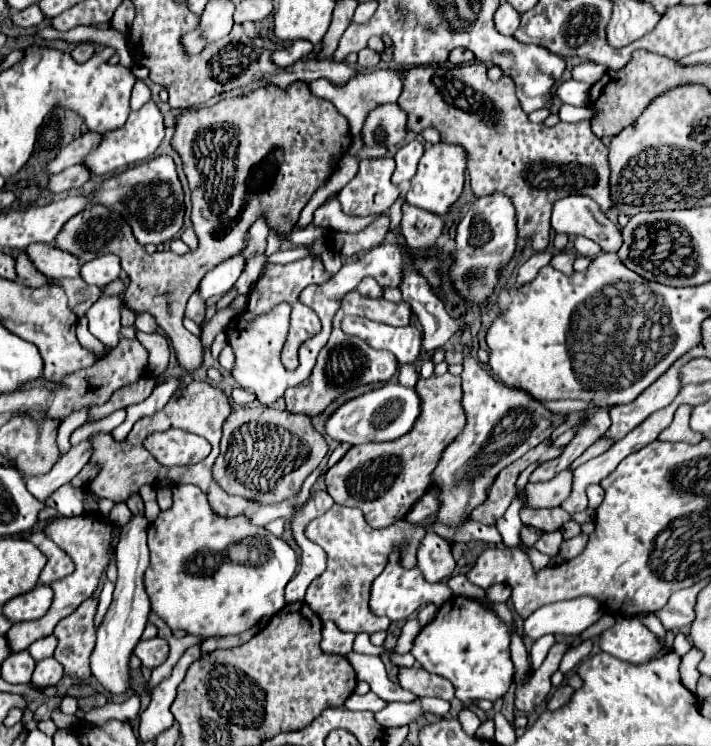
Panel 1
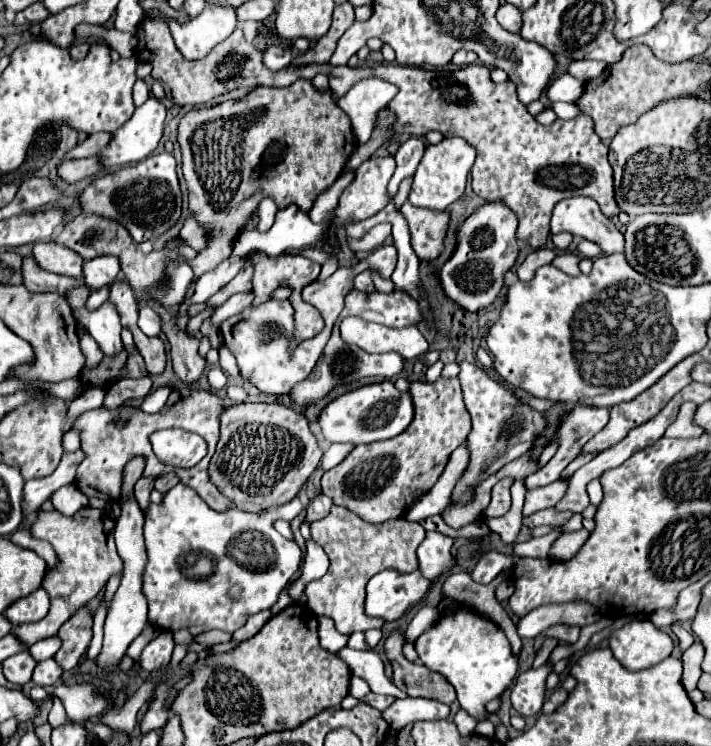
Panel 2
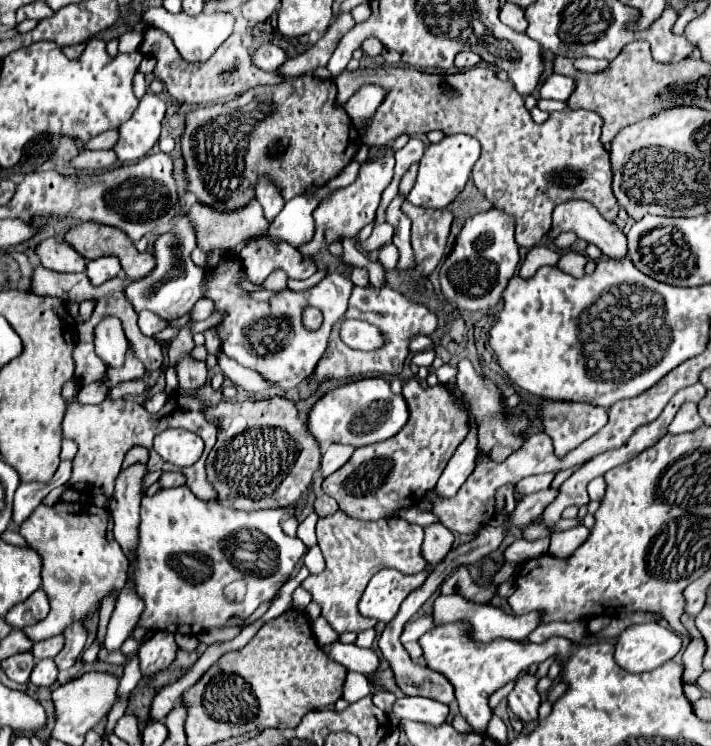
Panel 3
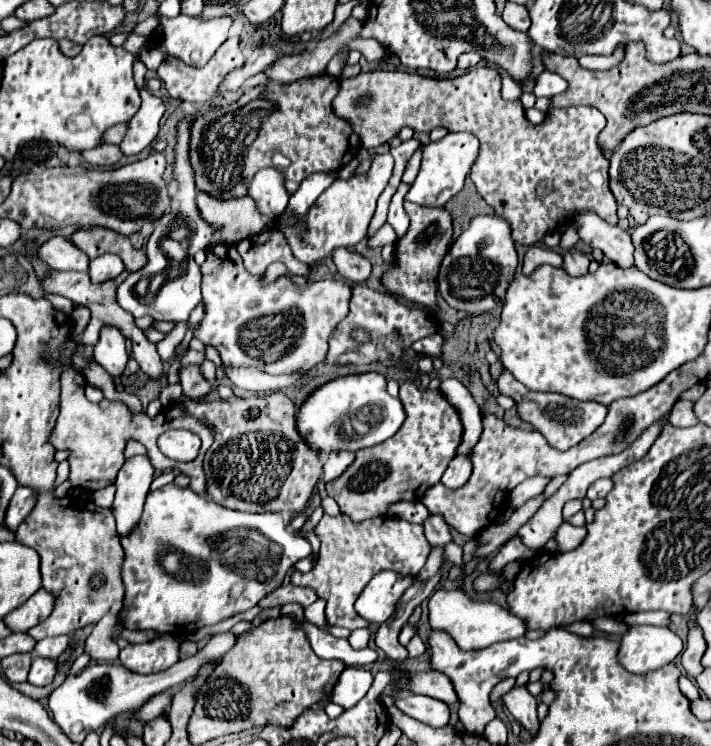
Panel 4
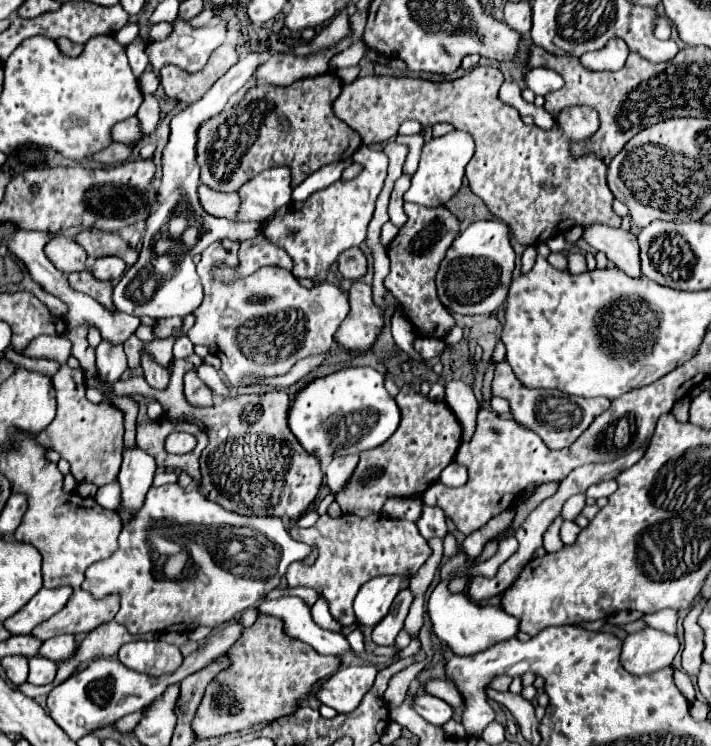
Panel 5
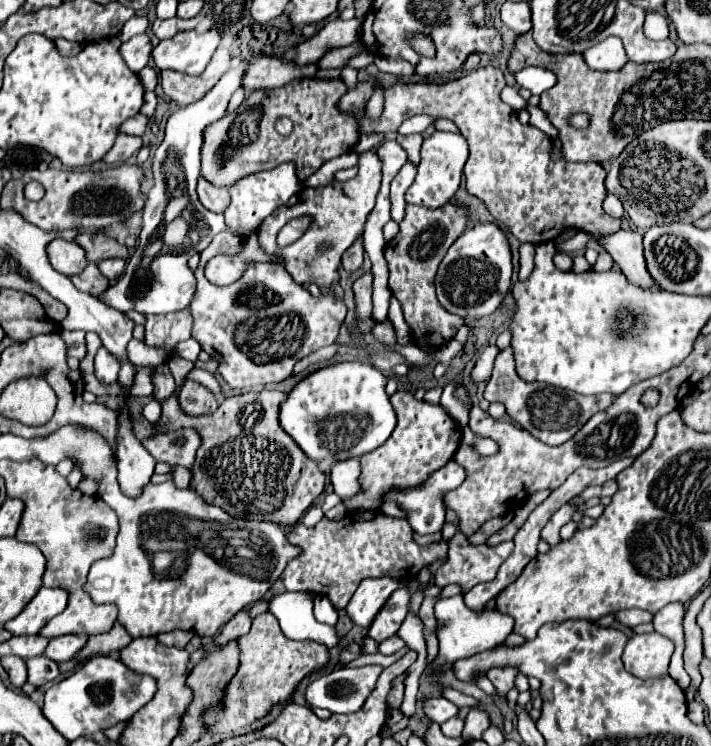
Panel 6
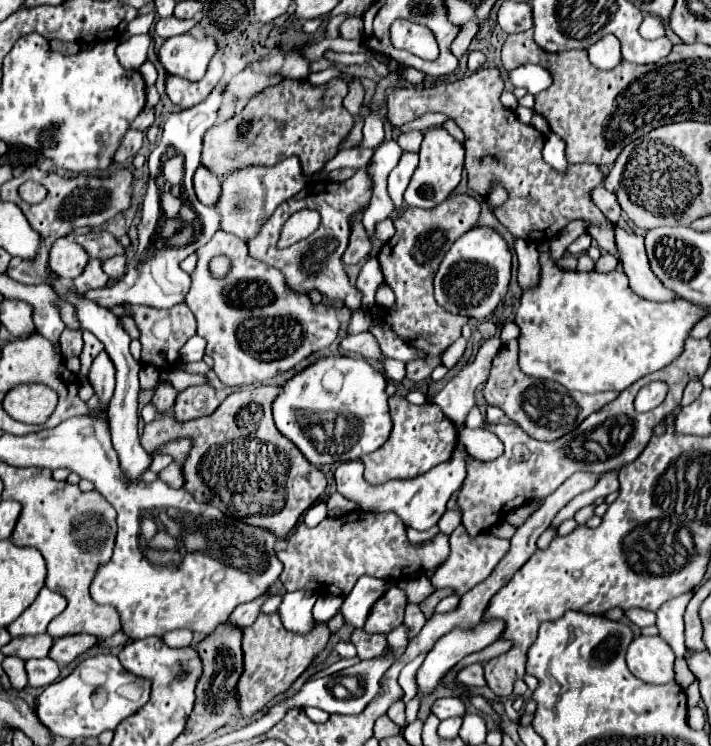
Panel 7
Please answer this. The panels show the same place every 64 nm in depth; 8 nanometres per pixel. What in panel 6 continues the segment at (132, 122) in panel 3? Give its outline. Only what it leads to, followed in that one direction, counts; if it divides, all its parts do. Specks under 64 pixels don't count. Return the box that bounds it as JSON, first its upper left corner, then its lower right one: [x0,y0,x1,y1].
[140,92,156,122]

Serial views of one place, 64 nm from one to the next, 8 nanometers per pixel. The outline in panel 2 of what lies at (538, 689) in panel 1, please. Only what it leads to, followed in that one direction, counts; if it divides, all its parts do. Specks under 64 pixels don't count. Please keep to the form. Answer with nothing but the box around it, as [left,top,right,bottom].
[512,662,552,716]

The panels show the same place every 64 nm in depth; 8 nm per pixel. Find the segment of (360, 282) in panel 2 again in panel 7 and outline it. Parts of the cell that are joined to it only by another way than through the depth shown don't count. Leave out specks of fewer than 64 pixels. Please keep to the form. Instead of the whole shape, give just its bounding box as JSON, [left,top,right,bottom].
[342,218,370,266]

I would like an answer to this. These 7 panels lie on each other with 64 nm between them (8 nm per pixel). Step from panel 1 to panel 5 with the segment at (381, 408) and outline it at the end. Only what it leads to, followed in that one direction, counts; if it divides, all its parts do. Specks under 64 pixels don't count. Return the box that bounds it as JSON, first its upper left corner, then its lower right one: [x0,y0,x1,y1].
[288,366,400,456]

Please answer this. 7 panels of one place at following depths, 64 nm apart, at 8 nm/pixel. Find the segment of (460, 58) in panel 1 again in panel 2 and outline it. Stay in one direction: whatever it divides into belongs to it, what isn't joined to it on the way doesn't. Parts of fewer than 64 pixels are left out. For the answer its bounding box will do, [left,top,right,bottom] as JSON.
[452,50,478,66]

